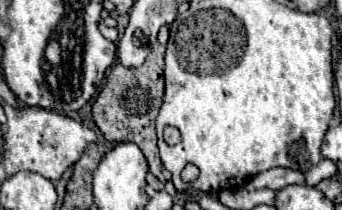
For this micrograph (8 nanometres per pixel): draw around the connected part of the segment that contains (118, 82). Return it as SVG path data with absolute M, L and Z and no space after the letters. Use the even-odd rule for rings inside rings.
M162 27L158 31L158 43L146 57L144 65L138 69L126 69L122 65L112 65L106 85L98 93L94 105L92 105L92 119L98 125L100 133L104 135L106 141L112 143L136 143L140 151L144 153L148 161L148 171L158 177L160 181L168 181L170 175L164 169L160 155L158 155L158 145L156 145L156 117L164 99L164 77L162 77L162 67L164 67L164 51L166 51L166 41L168 41L168 27ZM142 87L146 89L144 97L126 97L128 89Z

